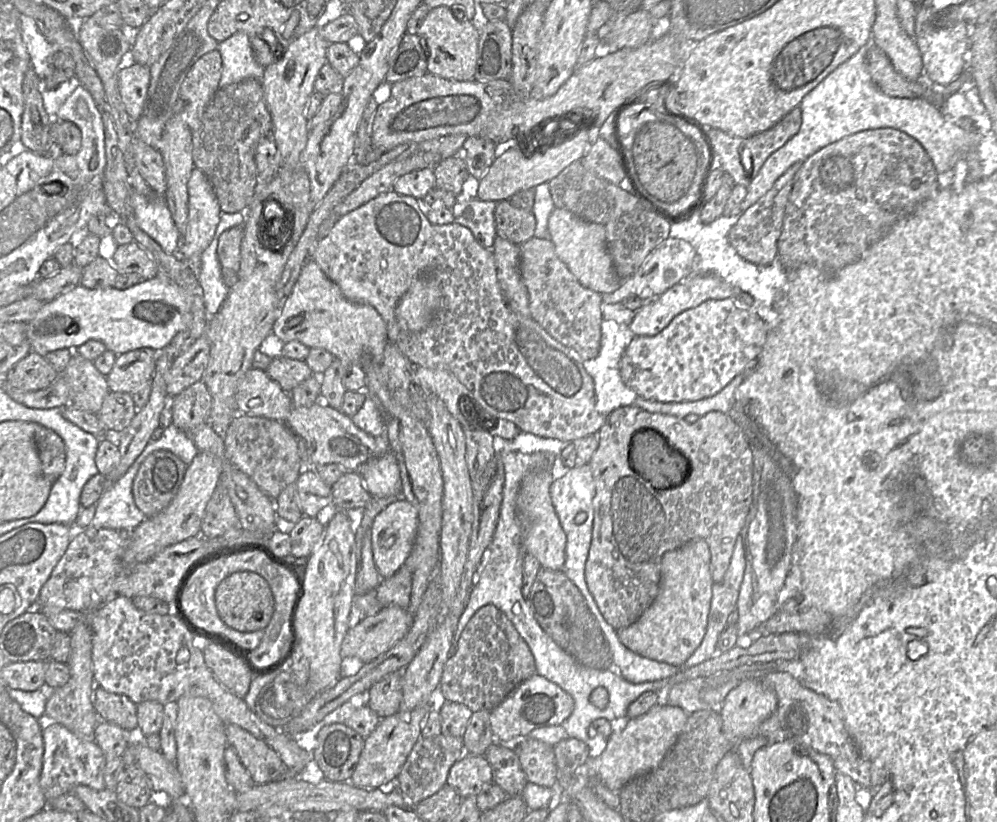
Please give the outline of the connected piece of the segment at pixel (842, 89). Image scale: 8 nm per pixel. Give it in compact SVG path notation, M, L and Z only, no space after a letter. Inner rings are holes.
M872 41L863 45L854 55L834 69L801 100L801 125L798 132L765 160L757 175L747 186L747 194L738 208L738 216L764 196L793 164L804 160L820 148L857 132L879 128L893 128L917 140L930 156L943 183L950 174L960 154L976 148L980 135L976 130L965 131L946 120L940 109L925 99L899 98L884 94L873 83L866 68L866 54Z

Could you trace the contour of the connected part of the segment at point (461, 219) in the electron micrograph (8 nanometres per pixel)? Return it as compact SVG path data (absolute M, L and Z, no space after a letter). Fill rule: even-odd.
M479 199L457 201L451 209L454 223L468 228L479 244L486 249L492 249L496 237L494 215L496 205L496 202Z

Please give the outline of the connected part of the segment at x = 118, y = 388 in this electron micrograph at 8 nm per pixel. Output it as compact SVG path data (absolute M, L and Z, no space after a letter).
M143 347L117 355L112 370L106 375L110 391L130 393L151 383L156 369L157 351Z

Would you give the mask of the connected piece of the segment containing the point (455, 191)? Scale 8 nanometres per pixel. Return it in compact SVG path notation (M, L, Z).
M461 155L440 161L433 170L436 188L451 192L456 197L462 192L463 184L470 176Z

